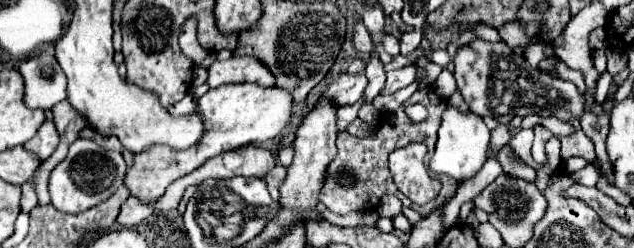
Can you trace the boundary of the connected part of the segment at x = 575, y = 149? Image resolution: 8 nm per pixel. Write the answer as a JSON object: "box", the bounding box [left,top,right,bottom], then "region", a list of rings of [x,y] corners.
{"box":[559,129,595,163],"region":[[[577,129],[573,135],[569,137],[559,137],[561,139],[561,157],[569,159],[569,157],[585,157],[589,163],[595,159],[595,149],[593,149],[593,141],[581,131]]]}

